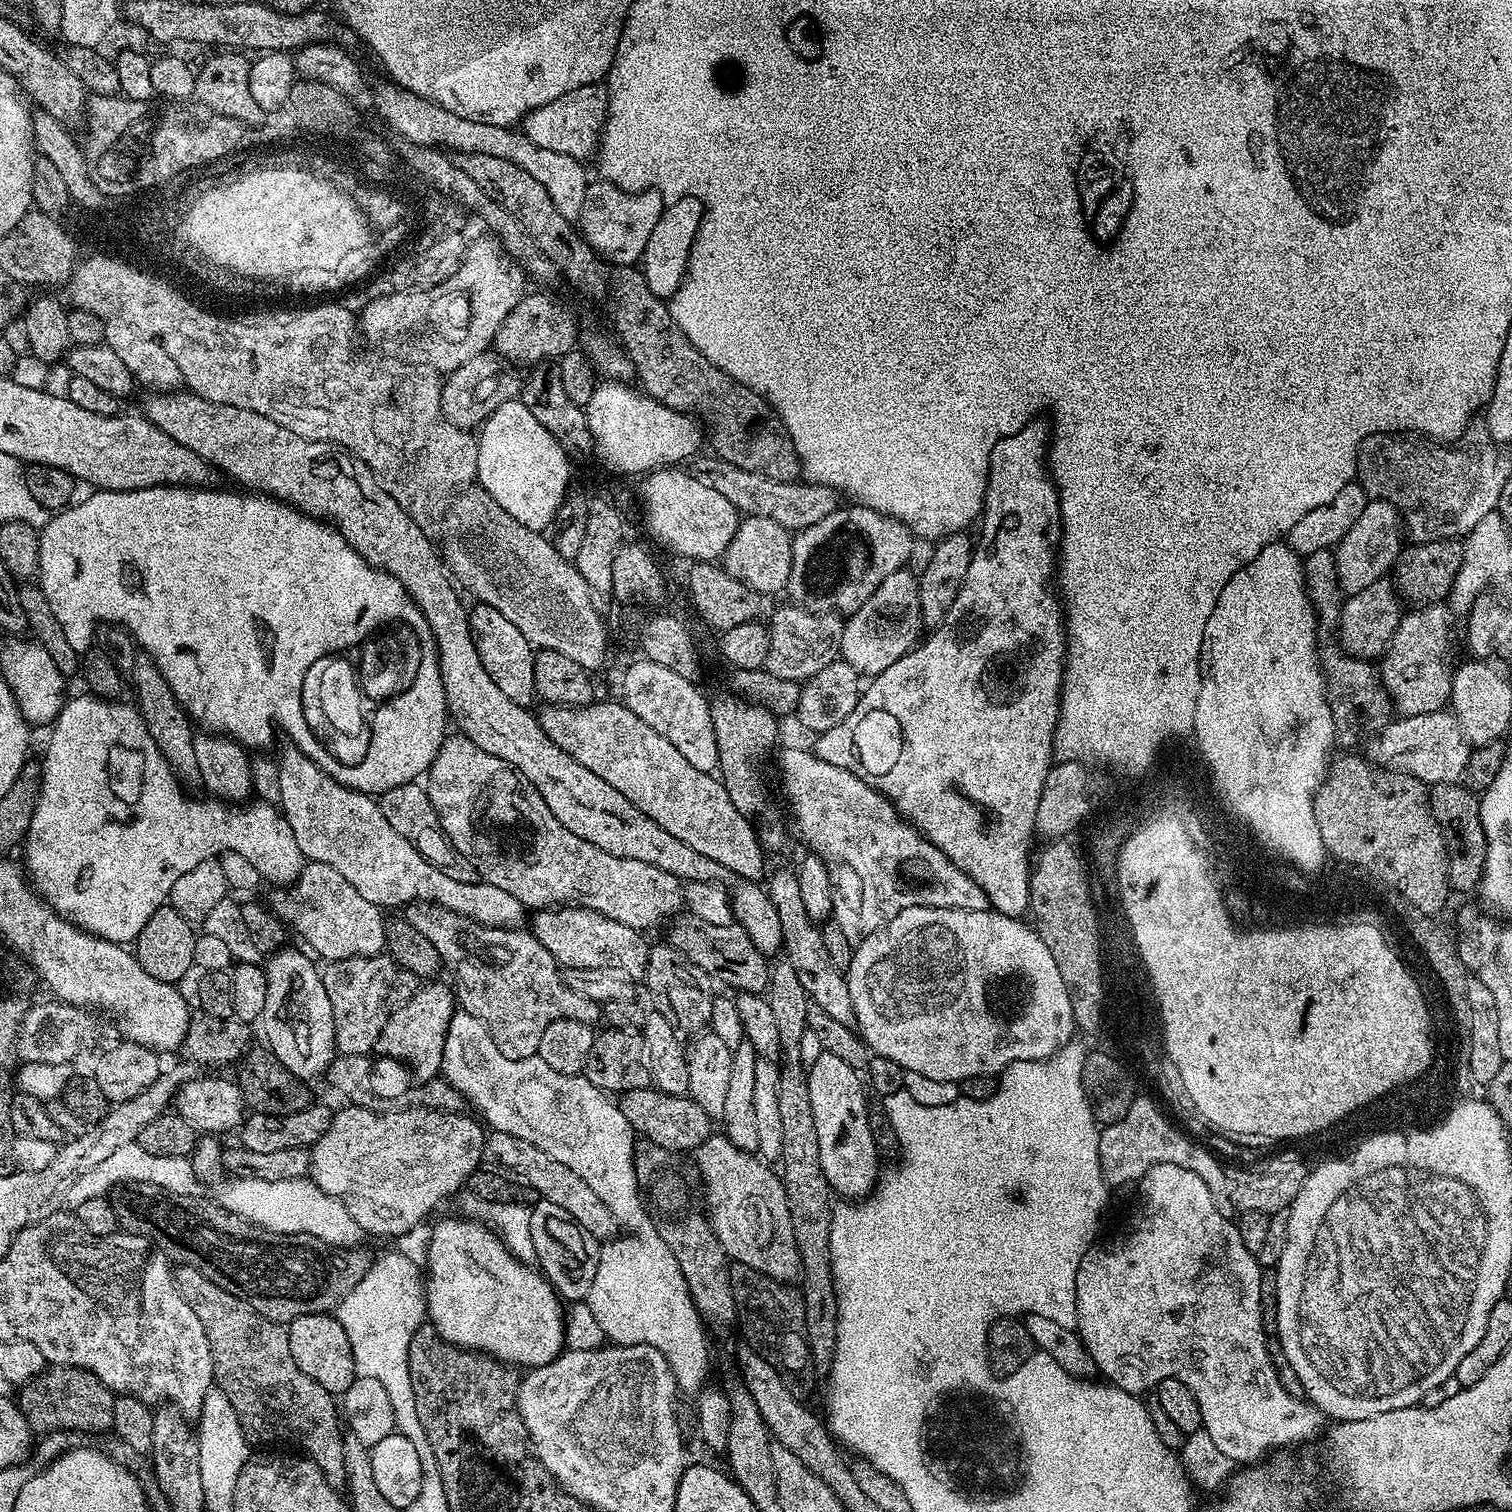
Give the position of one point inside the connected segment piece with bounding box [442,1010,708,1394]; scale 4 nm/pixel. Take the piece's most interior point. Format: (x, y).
(639, 1296)

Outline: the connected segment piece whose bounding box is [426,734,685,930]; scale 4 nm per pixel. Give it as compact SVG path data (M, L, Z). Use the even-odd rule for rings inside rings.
M449 735L440 745L426 776L432 780L432 792L440 792L440 796L456 796L456 804L460 804L460 808L440 808L440 828L457 851L476 867L483 883L498 886L498 890L506 890L506 894L514 894L514 898L518 898L518 902L522 902L528 910L579 906L637 930L662 923L664 916L675 917L685 907L684 884L674 874L658 870L658 866L650 866L646 862L618 858L578 838L578 834L566 830L562 822L554 818L543 800L531 795L528 797L520 789L521 777L507 762L479 748L469 736L455 735Z

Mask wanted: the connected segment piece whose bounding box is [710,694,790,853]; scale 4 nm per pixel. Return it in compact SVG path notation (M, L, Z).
M739 694L729 695L716 697L713 695L710 700L714 738L720 755L718 776L723 780L724 789L730 794L734 806L738 806L740 813L752 821L760 843L769 853L776 852L787 842L788 828L790 832L785 809L779 799L776 801L772 797L772 792L768 789L768 780L764 777L764 751L776 744L776 735L780 732L779 726L776 725L778 716L763 704Z

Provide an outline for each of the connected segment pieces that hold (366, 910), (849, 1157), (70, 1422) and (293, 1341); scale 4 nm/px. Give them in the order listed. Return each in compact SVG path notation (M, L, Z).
M305 863L295 884L289 888L276 886L271 891L269 901L267 900L271 911L287 922L291 931L295 935L297 932L321 961L345 960L355 956L379 956L385 951L385 913L362 898L354 886L346 882L346 878L342 878L333 866Z
M821 1051L819 1055L808 1068L808 1085L810 1110L814 1114L814 1126L818 1130L822 1170L837 1197L864 1198L875 1189L882 1172L882 1167L876 1161L878 1149L868 1121L870 1100L869 1097L864 1097L866 1084L861 1073L842 1062L842 1058L826 1051Z
M65 1364L45 1367L44 1371L27 1380L19 1389L18 1403L33 1433L40 1432L104 1432L114 1422L112 1389L85 1368Z
M319 1312L318 1314L302 1314L302 1318L289 1320L287 1325L290 1354L294 1354L294 1362L298 1362L298 1370L306 1374L322 1390L332 1393L333 1397L343 1397L346 1390L356 1381L354 1354L351 1353L350 1339L335 1315Z

